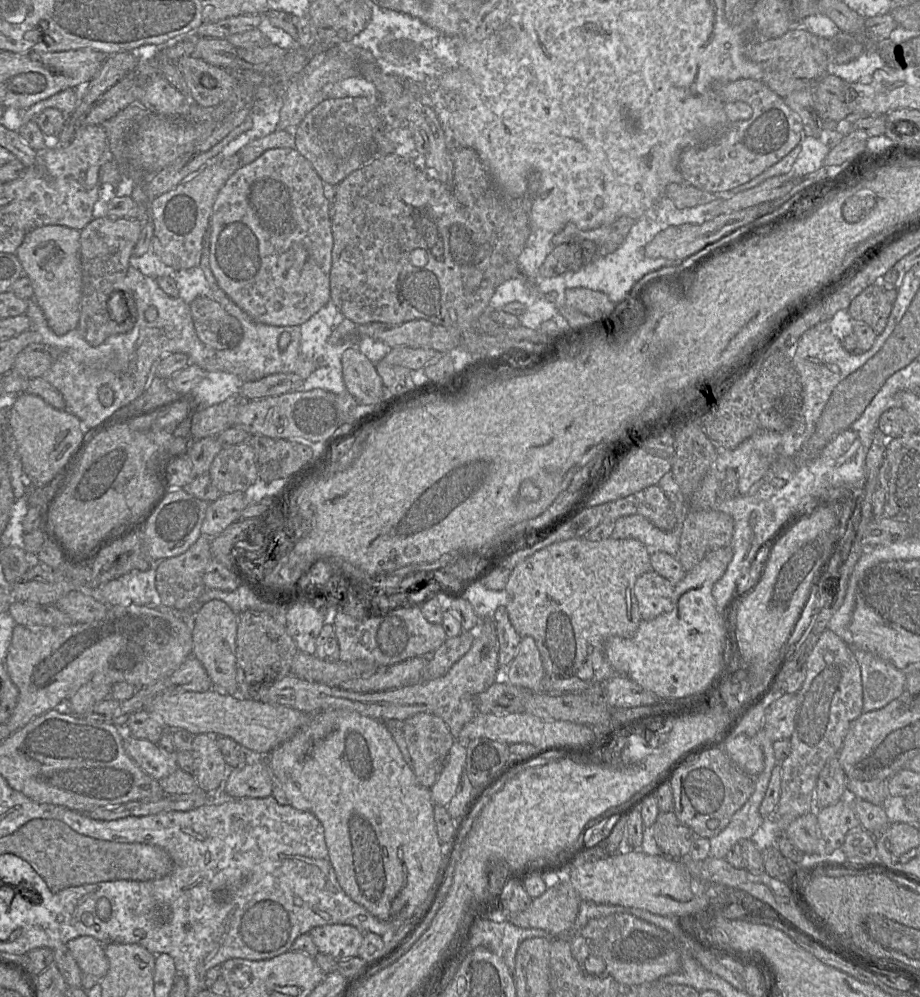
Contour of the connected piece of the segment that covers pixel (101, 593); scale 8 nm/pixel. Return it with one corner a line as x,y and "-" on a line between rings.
156,562
146,571
132,570
96,588
95,594
108,606
146,606
159,602
155,578

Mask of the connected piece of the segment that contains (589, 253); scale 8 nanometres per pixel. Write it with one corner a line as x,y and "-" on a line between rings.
628,216
618,218
611,224
598,228
581,230
568,223
552,238
554,247
567,245
563,254
568,258
580,255
582,265
592,262
596,257
616,250
624,241
635,220

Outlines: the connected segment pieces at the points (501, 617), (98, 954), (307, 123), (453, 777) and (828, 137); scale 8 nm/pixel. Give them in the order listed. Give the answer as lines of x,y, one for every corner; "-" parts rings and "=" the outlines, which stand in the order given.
505,606
496,609
493,615
499,645
499,669
506,670
517,655
521,635
511,624
=
79,936
66,944
78,966
85,974
91,974
98,981
107,973
109,960
104,945
91,936
=
367,97
325,99
315,106
301,121
295,132
295,149
304,156
324,183
339,184
352,171
379,155
379,135
383,132
383,119
378,113
377,100
=
455,740
441,773
430,788
434,805
447,807
455,796
466,765
466,756
467,748
465,742
=
823,130
818,137
804,135
800,141
801,151
794,161
789,174
804,177
824,165
830,150
839,144
844,135
836,130

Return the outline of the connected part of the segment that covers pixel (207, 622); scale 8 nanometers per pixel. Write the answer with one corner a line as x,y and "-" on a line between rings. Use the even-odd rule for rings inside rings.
210,600
192,617
192,656
197,658
207,671
213,688
230,696
238,696
236,673
236,636
238,614
223,601

